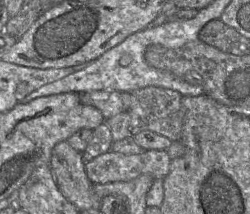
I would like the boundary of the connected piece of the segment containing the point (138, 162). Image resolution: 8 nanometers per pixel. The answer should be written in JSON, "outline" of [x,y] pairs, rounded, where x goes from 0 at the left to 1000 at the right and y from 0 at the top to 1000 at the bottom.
{"outline":[[[440,701],[340,757],[340,799],[376,864],[508,850],[576,813],[616,841],[656,836],[684,752],[664,701],[572,701],[528,724]]]}

